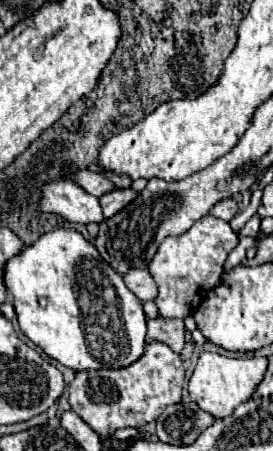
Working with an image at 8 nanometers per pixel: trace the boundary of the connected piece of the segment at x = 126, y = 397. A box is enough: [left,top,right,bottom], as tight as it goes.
[70,344,184,434]

